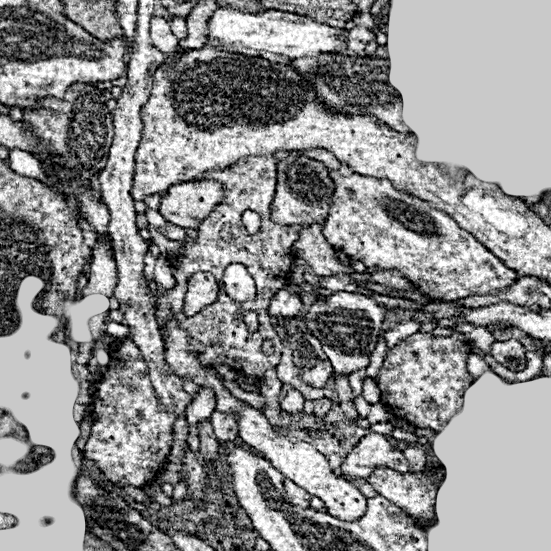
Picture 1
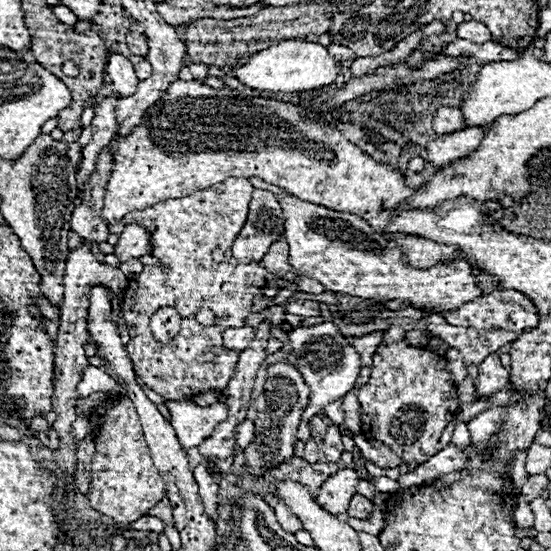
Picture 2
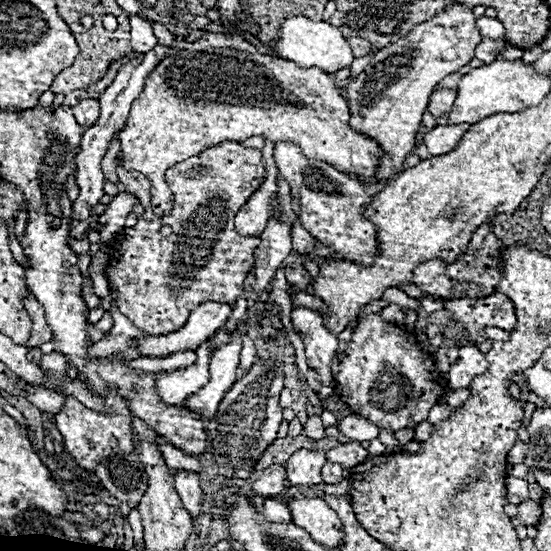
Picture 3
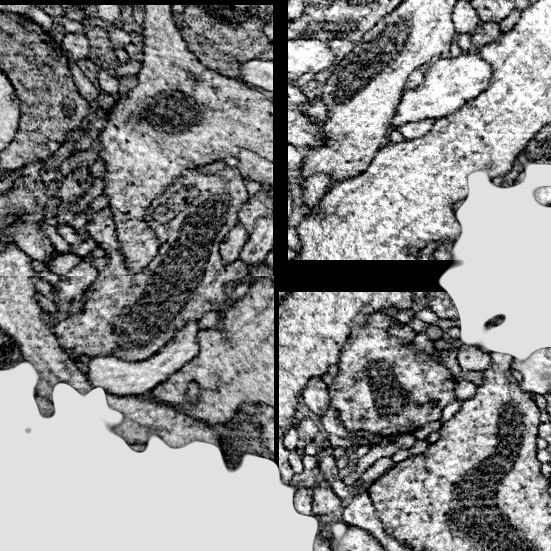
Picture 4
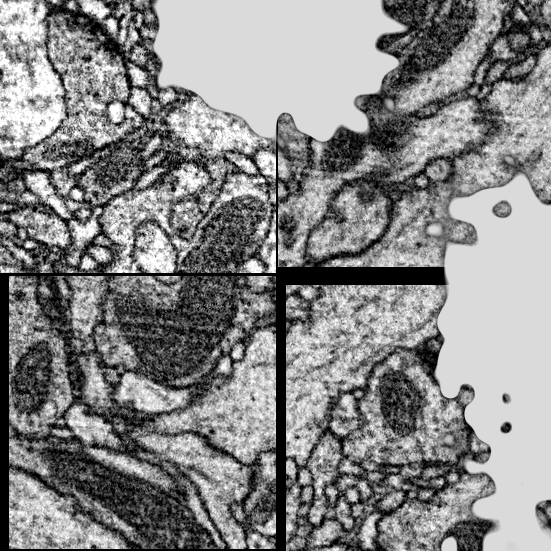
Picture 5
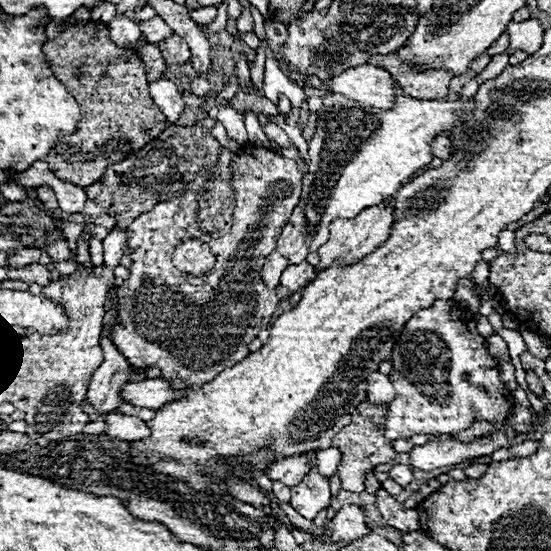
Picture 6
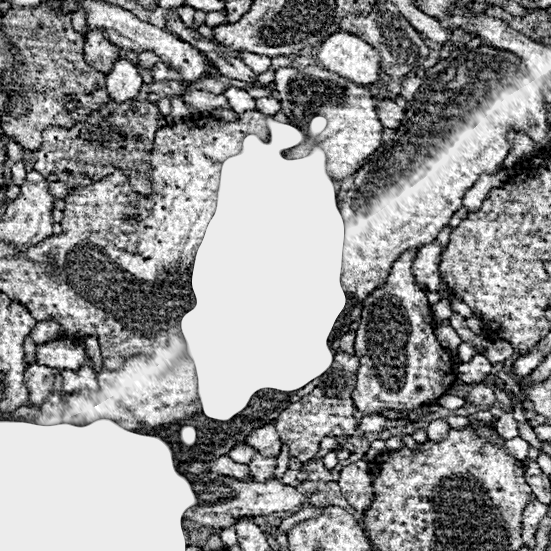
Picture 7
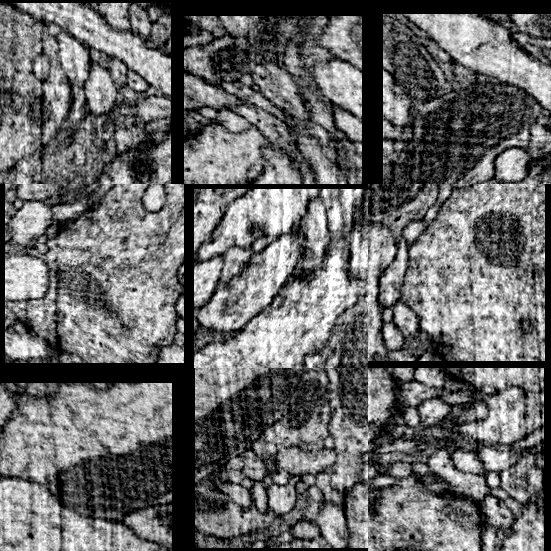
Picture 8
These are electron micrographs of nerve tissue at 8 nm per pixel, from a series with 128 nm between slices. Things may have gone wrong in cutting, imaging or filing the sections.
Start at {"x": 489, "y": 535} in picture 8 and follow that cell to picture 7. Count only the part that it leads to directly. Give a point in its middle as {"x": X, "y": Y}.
{"x": 534, "y": 512}

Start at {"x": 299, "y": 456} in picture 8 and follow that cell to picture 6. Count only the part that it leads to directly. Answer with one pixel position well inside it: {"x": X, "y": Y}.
{"x": 438, "y": 454}

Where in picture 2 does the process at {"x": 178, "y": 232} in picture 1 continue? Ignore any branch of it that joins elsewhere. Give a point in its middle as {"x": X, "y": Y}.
{"x": 133, "y": 268}

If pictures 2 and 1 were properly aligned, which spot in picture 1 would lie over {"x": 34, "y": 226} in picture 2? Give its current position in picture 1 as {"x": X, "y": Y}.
{"x": 68, "y": 186}

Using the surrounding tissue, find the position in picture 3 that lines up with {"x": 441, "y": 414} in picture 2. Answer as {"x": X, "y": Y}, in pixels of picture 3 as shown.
{"x": 422, "y": 394}

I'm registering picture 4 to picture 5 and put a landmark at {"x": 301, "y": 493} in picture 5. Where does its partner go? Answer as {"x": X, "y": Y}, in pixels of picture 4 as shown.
{"x": 289, "y": 471}

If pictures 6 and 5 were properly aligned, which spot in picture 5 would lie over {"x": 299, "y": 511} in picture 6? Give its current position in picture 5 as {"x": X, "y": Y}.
{"x": 261, "y": 527}

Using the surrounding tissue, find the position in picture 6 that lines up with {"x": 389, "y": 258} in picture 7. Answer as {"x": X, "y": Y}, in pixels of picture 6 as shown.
{"x": 426, "y": 283}

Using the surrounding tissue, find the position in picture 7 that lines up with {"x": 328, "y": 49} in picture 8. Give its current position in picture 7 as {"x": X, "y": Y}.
{"x": 349, "y": 28}

